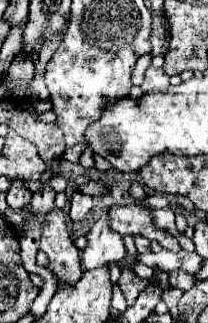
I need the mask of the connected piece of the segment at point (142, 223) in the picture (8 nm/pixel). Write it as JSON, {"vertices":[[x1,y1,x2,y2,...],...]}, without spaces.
{"vertices":[[127,205,127,207,111,207,111,229,119,235,141,235,149,241,159,241,159,245,167,251,181,251,179,241,169,233,155,225,153,215,139,207,139,205]]}

